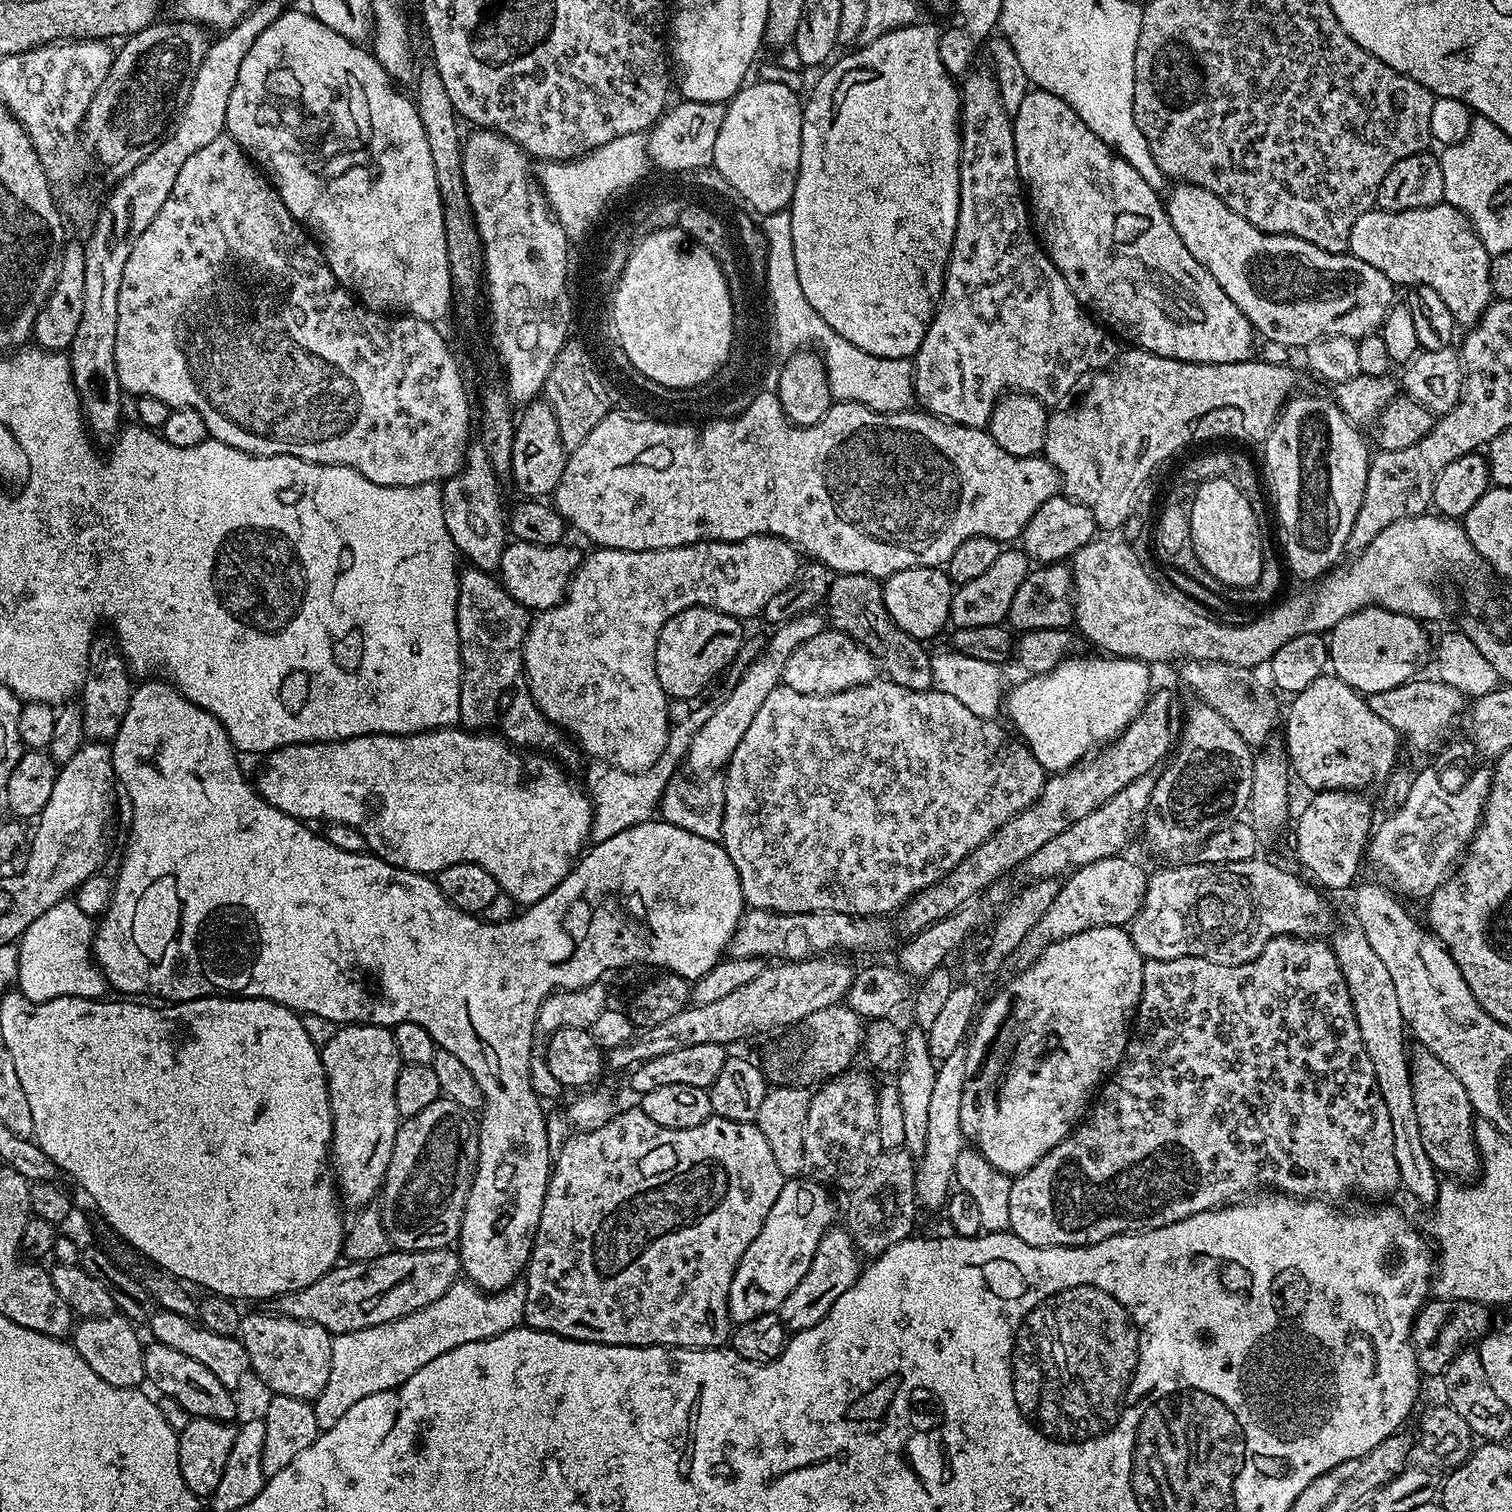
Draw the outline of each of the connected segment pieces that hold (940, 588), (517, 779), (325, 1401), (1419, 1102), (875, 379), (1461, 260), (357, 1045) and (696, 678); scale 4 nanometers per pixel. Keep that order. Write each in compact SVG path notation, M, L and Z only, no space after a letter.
M943 567L911 568L887 577L883 581L886 610L890 618L906 635L921 642L928 642L949 623L948 611L952 605L954 585Z
M453 726L450 728L436 728L433 732L416 732L413 736L355 736L349 740L330 740L327 744L291 744L285 748L276 748L273 752L267 753L263 757L264 765L260 768L260 777L255 777L254 787L260 793L261 798L266 801L270 806L274 806L277 812L284 812L287 816L292 816L295 820L301 822L313 822L312 820L324 820L323 822L331 822L333 824L345 824L354 830L358 830L364 836L364 842L367 851L373 856L380 857L388 864L393 864L395 868L405 868L411 872L423 872L425 874L437 874L443 868L454 866L456 863L474 863L482 867L483 870L489 872L499 884L499 891L503 895L509 896L510 899L516 901L517 905L527 906L529 904L537 904L542 898L546 898L546 894L550 894L562 882L562 878L566 878L566 874L572 871L572 865L576 863L578 857L585 851L586 845L590 840L590 833L592 830L592 802L587 791L583 792L576 784L571 784L568 781L568 776L555 764L554 761L548 760L547 755L544 754L525 754L523 751L517 750L513 745L509 744L507 740L501 738L499 735L493 736L484 730L465 730L460 726Z
M457 1282L440 1298L434 1298L430 1306L422 1306L422 1310L378 1326L333 1335L330 1378L326 1378L322 1394L318 1394L312 1404L317 1429L330 1430L354 1402L362 1402L362 1398L370 1398L370 1394L401 1388L406 1378L418 1374L426 1362L434 1362L434 1358L442 1358L442 1354L466 1346L466 1342L482 1342L521 1327L524 1302L524 1285L520 1282L491 1294L481 1292L471 1282Z
M1420 1046L1415 1050L1417 1052L1413 1051L1410 1056L1410 1073L1414 1114L1422 1132L1422 1147L1430 1162L1434 1162L1437 1173L1460 1182L1471 1181L1481 1171L1481 1164L1476 1148L1474 1113L1466 1086L1454 1078L1452 1071L1429 1048Z
M815 312L812 316L794 316L794 350L816 343L821 348L825 374L833 401L865 404L876 412L903 412L913 403L911 359L882 358L866 354L858 346L846 342L828 323Z
M1443 203L1422 210L1362 214L1350 230L1348 252L1362 262L1370 262L1374 270L1382 270L1393 285L1430 286L1442 294L1457 325L1471 326L1493 303L1490 286L1490 262L1486 246L1478 238L1472 223L1457 208Z
M345 1024L335 1029L336 1033L329 1038L320 1048L320 1061L324 1067L324 1077L328 1083L328 1101L332 1111L332 1142L330 1146L338 1146L338 1150L346 1152L330 1152L330 1166L338 1166L340 1172L336 1176L342 1176L344 1182L334 1182L334 1187L338 1193L339 1199L352 1207L352 1210L359 1210L365 1206L371 1205L377 1199L378 1193L384 1182L384 1175L390 1166L390 1154L394 1150L396 1141L396 1130L398 1127L398 1117L396 1107L394 1106L394 1082L398 1082L398 1074L402 1067L402 1061L398 1054L398 1046L392 1037L392 1028L382 1024Z
M687 608L678 614L674 614L674 618L670 618L670 622L666 622L666 626L662 626L656 643L656 677L665 697L674 700L695 701L695 696L731 660L735 661L737 659L740 646L746 639L746 632L740 629L740 624L741 621L737 617L730 614L722 614L713 608Z

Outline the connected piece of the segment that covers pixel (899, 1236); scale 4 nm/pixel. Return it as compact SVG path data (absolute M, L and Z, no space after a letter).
M884 1150L870 1166L866 1178L852 1189L848 1200L846 1231L852 1237L857 1253L868 1258L881 1256L890 1246L909 1239L916 1224L917 1161L905 1150Z

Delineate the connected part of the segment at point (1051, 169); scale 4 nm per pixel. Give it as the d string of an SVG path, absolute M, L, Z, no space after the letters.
M1028 91L1022 98L1022 106L1018 106L1018 110L1012 116L1012 133L1014 134L1014 154L1018 162L1018 174L1030 205L1030 216L1034 221L1035 231L1042 241L1044 251L1048 253L1048 257L1052 259L1054 266L1062 274L1062 278L1066 278L1070 290L1078 298L1081 306L1089 313L1099 317L1117 337L1125 336L1130 342L1129 345L1143 348L1146 352L1153 352L1155 356L1165 356L1171 360L1185 360L1191 364L1233 364L1249 359L1253 355L1254 329L1252 324L1242 314L1242 310L1238 310L1238 306L1230 302L1230 298L1218 286L1216 279L1192 257L1190 250L1182 246L1182 238L1178 238L1170 222L1161 193L1150 190L1150 186L1146 186L1146 182L1142 179L1142 174L1138 174L1134 166L1130 166L1121 156L1108 148L1106 142L1102 142L1102 138L1098 138L1098 134L1094 134L1094 130L1090 130L1086 122L1082 122L1082 118L1078 118L1078 114L1070 110L1066 102L1062 102L1062 98L1049 92Z

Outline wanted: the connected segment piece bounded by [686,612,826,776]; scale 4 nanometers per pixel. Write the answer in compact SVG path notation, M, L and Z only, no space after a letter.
M808 612L804 616L779 625L773 631L776 633L772 637L770 635L767 637L760 659L748 663L743 669L744 673L741 674L740 681L729 690L728 697L720 705L717 703L713 707L712 716L706 718L706 722L702 722L702 730L694 734L688 747L686 768L688 766L696 776L708 776L711 772L719 773L727 765L734 750L738 750L738 742L742 742L746 730L754 724L754 714L758 714L762 702L766 702L766 694L770 694L770 690L781 687L783 666L790 658L790 654L794 653L802 642L809 641L825 628L826 620L823 615Z

